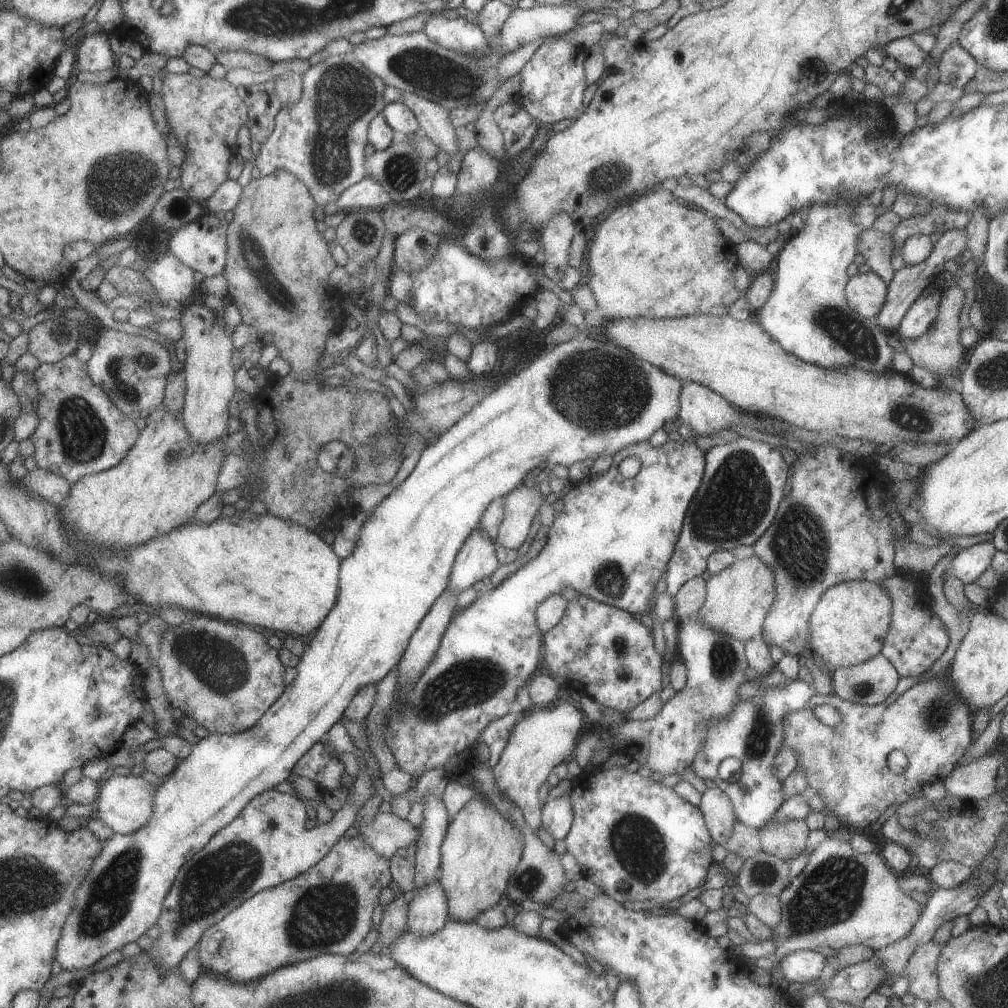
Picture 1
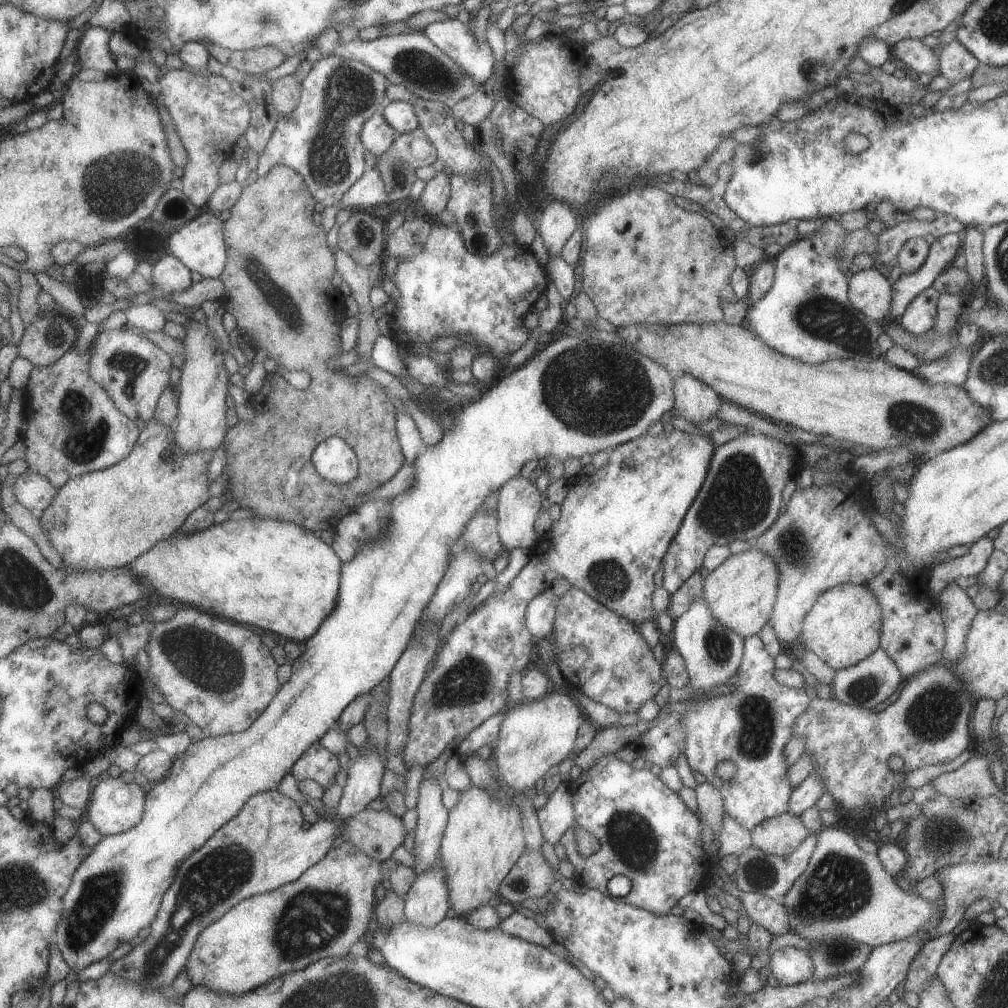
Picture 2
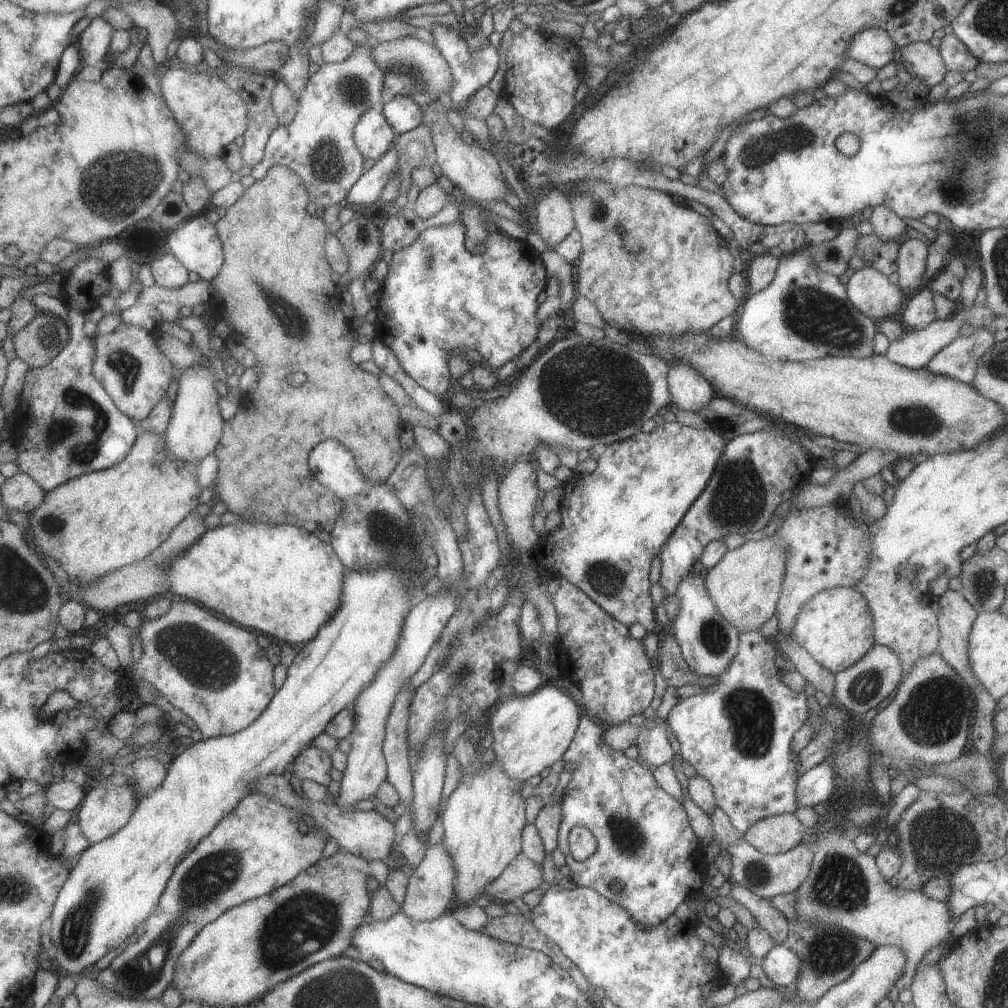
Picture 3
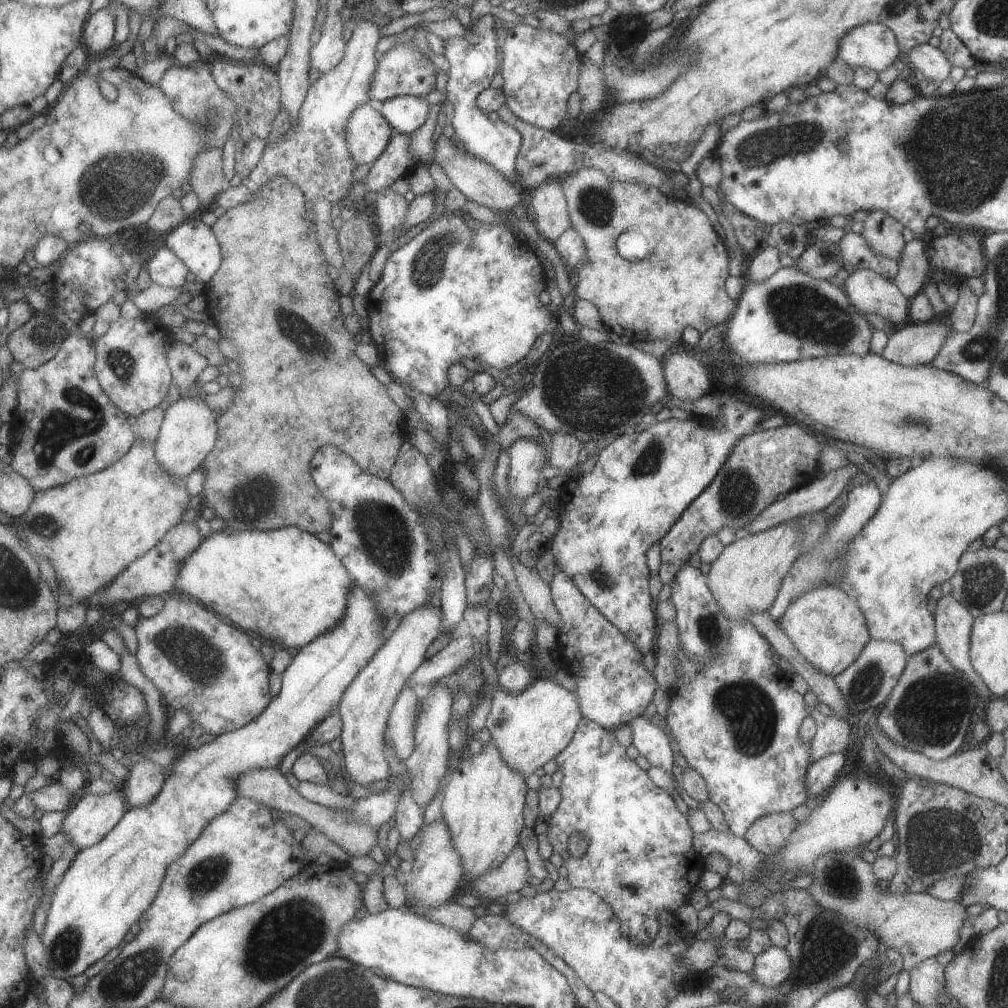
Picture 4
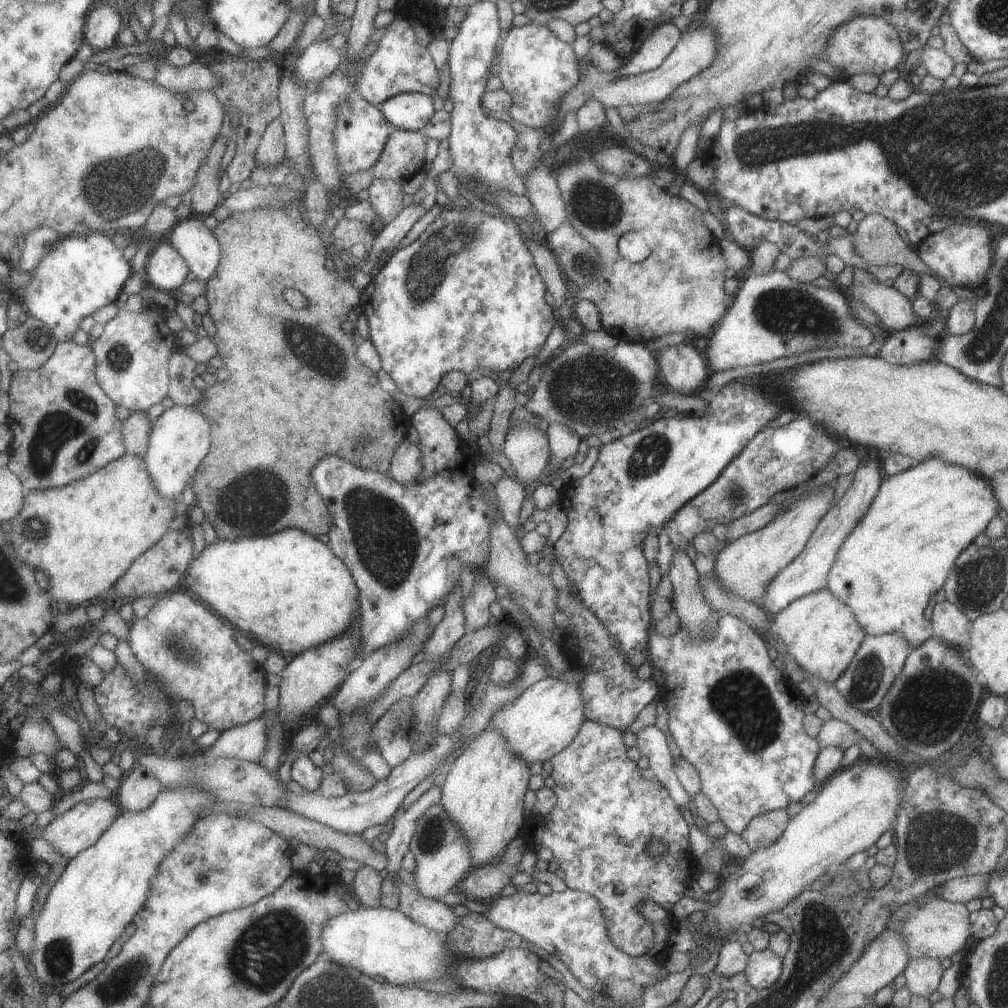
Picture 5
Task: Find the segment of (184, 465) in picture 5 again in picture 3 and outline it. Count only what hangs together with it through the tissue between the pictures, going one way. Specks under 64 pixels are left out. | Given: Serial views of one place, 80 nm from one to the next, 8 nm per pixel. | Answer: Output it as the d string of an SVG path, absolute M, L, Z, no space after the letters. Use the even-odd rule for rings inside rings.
M209 365L193 366L180 377L178 395L173 403L173 418L165 432L165 438L169 454L181 462L201 462L218 449L223 439L226 422L219 408L221 396L215 388L215 384L220 381Z

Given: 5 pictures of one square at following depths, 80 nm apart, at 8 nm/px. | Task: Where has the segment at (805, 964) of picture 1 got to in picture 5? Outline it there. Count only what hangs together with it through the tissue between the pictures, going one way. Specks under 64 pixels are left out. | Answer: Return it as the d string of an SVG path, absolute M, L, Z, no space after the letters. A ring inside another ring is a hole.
M771 950L753 951L747 956L743 980L757 990L767 988L781 974L781 966L782 958L775 956Z

